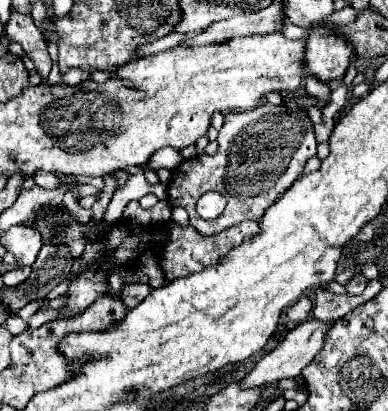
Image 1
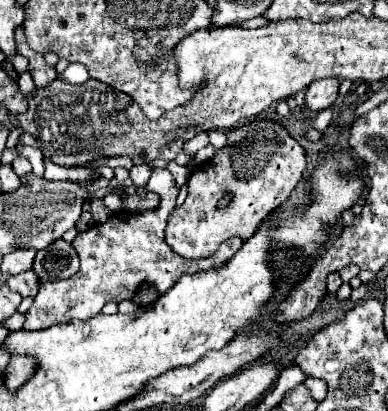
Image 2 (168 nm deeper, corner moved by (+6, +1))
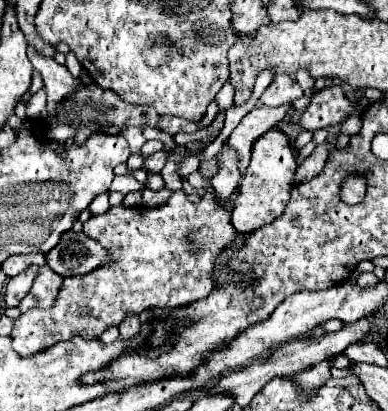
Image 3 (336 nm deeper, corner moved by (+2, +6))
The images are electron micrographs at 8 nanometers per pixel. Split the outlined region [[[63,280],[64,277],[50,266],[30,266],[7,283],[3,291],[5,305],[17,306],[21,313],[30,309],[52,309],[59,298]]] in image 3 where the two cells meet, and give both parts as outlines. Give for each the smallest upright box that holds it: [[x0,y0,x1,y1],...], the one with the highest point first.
[[3,265,39,307],[17,266,64,312]]

